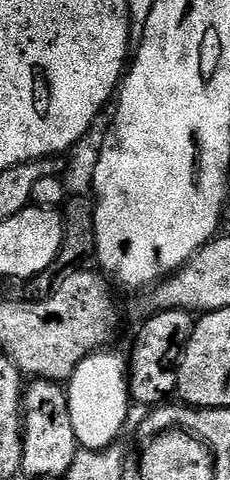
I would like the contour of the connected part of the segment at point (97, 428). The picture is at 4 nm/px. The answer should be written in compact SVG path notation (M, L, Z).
M113 351L83 359L67 382L71 427L75 427L77 444L82 449L101 450L113 445L129 417L129 362L126 354L109 352Z

